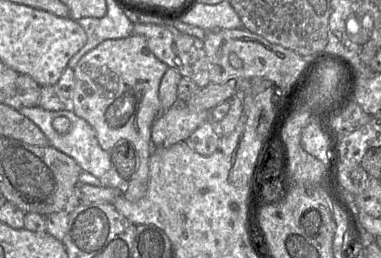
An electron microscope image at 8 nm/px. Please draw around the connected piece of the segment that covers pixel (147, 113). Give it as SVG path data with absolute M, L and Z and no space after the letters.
M134 33L101 42L74 68L70 108L91 125L103 150L110 152L120 141L129 141L135 148L137 168L122 191L122 196L131 202L140 200L147 192L152 153L151 128L161 114L159 86L168 68L149 49L146 38Z

